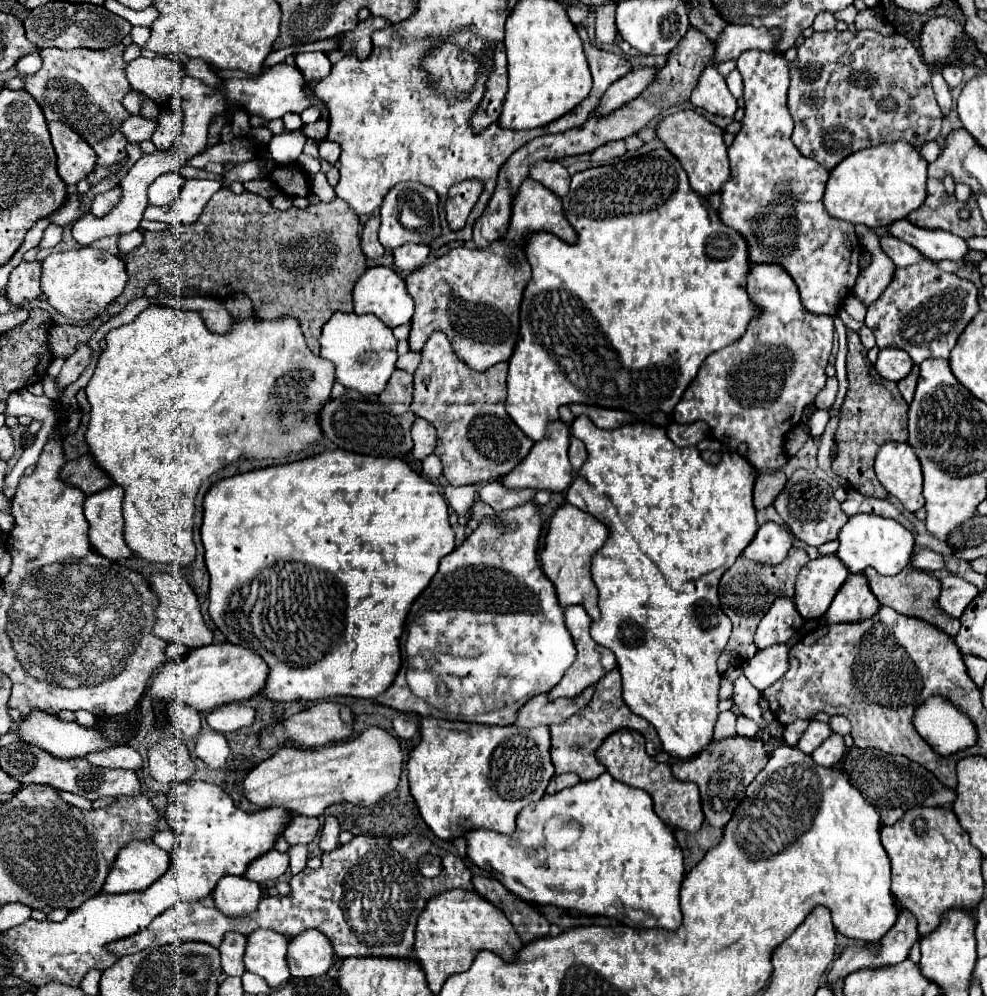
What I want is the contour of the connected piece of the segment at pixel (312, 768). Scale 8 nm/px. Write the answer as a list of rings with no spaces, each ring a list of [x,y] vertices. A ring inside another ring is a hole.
[[[378,726],[366,728],[358,738],[322,748],[278,748],[274,756],[252,768],[244,780],[244,796],[258,808],[284,808],[290,816],[320,816],[330,804],[352,802],[374,806],[398,786],[402,772],[402,742]]]

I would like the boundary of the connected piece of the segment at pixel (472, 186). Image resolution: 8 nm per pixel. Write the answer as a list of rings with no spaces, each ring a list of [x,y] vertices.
[[[466,180],[464,184],[456,184],[450,188],[450,196],[446,202],[446,218],[452,230],[460,230],[466,224],[466,218],[476,204],[482,192],[482,184],[478,180]]]

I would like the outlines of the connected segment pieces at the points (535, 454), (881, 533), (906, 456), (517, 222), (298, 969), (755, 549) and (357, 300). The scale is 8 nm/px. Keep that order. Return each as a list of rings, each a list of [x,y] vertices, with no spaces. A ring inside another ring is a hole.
[[[562,420],[550,422],[548,428],[546,428],[546,436],[532,446],[530,456],[526,456],[526,460],[522,460],[522,464],[518,464],[518,468],[514,468],[514,472],[510,472],[510,476],[502,478],[502,482],[506,482],[506,486],[510,486],[510,488],[538,488],[538,490],[546,488],[546,490],[552,490],[552,492],[566,490],[572,482],[568,448],[570,448],[570,428],[568,428],[568,424],[564,424]]]
[[[874,514],[852,516],[840,530],[838,540],[840,548],[836,554],[848,566],[850,572],[862,572],[868,566],[872,566],[880,574],[894,576],[910,564],[910,558],[914,554],[914,536],[900,522],[892,518],[880,518]]]
[[[886,442],[876,454],[876,476],[890,496],[896,496],[908,512],[924,506],[922,468],[908,442]]]
[[[524,178],[522,184],[518,186],[516,194],[514,194],[512,214],[510,214],[510,226],[508,226],[506,234],[502,236],[502,240],[504,240],[504,242],[510,242],[514,248],[518,248],[520,252],[524,252],[524,248],[526,248],[526,238],[528,238],[530,234],[536,234],[536,232],[550,232],[550,234],[558,236],[560,240],[564,240],[564,242],[568,242],[568,244],[574,244],[574,242],[578,240],[576,230],[570,226],[570,222],[568,222],[566,216],[564,216],[560,198],[554,196],[548,188],[544,188],[544,186],[538,184],[536,180]]]
[[[306,930],[302,932],[302,936],[290,940],[288,964],[292,976],[296,978],[324,976],[334,962],[336,962],[334,946],[322,932]]]
[[[766,522],[758,528],[754,540],[744,548],[742,556],[756,564],[772,566],[782,562],[790,548],[792,548],[790,532],[774,522]]]
[[[374,266],[374,268],[368,268],[368,272],[364,272],[362,278],[358,278],[358,284],[354,286],[354,312],[376,314],[384,324],[394,328],[412,318],[414,298],[410,296],[404,278],[398,276],[396,270],[388,266]]]

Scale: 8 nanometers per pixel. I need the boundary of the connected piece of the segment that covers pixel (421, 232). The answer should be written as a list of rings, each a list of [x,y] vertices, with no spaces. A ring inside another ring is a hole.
[[[400,182],[386,196],[380,206],[380,244],[394,250],[406,242],[430,246],[442,232],[438,218],[438,194],[420,182]]]

